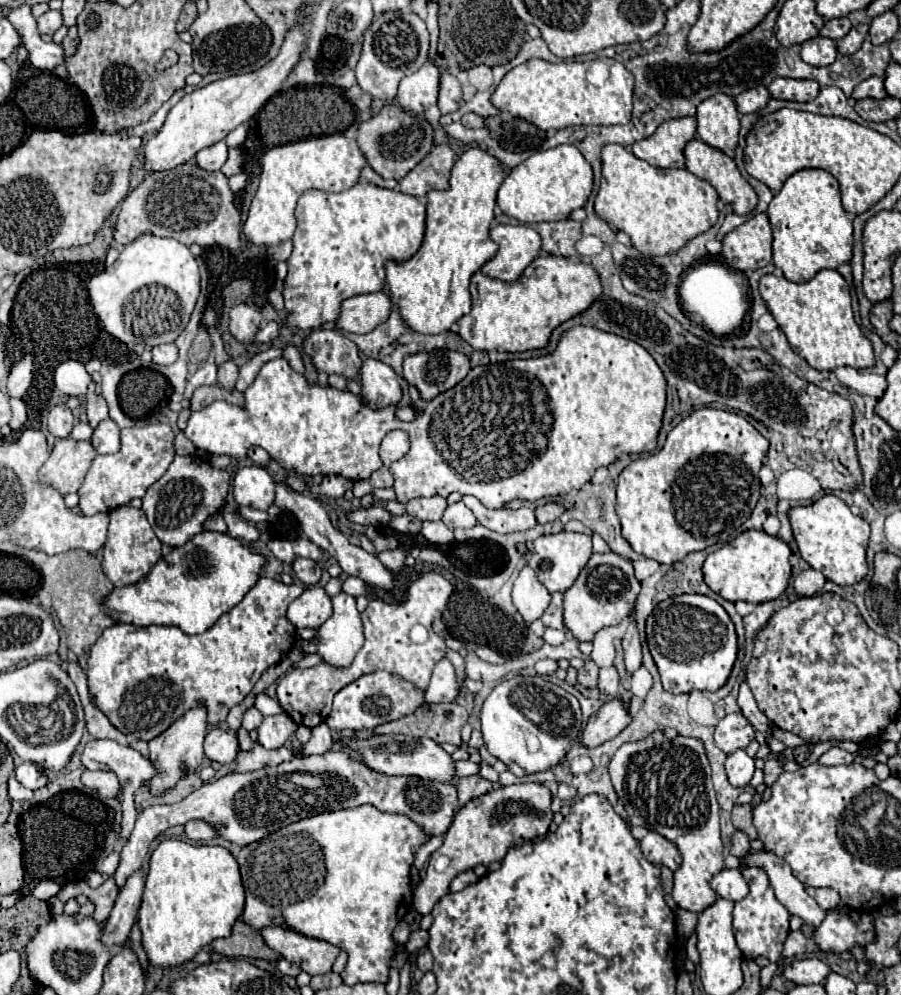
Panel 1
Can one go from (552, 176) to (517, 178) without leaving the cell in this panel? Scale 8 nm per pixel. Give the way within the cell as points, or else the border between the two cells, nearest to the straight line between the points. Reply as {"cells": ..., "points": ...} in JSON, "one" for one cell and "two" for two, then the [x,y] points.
{"cells":"one","points":[[535,178]]}

